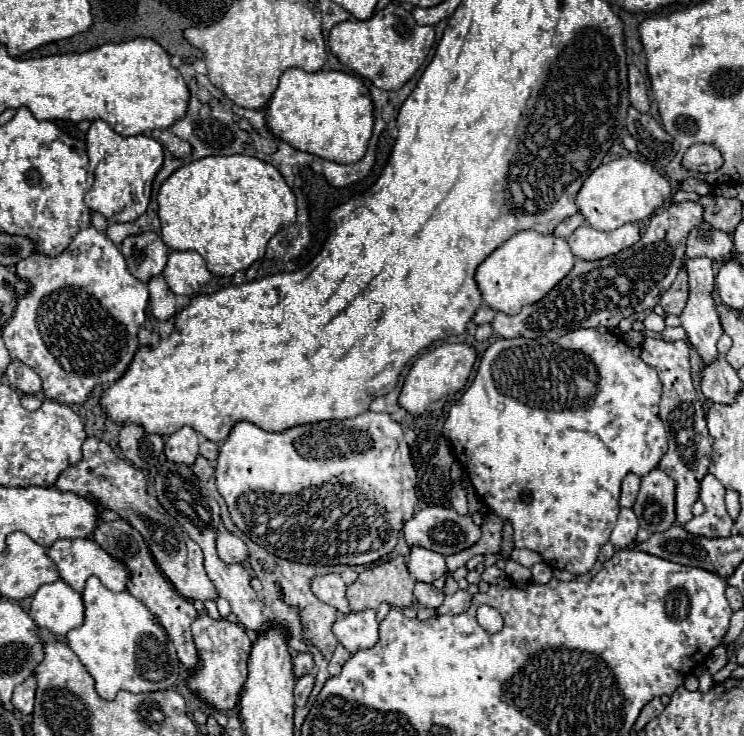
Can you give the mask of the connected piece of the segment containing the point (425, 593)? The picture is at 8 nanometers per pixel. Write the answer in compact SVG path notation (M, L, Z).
M417 582L413 594L415 594L415 598L417 598L417 602L419 602L421 606L433 608L433 610L437 610L437 608L441 606L443 598L445 598L445 594L443 594L441 590L437 590L435 586L425 584L425 582Z

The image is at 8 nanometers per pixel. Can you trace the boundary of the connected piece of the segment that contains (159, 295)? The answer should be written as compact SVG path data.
M153 276L153 280L149 280L149 306L157 320L169 320L177 312L175 294L169 290L163 276Z

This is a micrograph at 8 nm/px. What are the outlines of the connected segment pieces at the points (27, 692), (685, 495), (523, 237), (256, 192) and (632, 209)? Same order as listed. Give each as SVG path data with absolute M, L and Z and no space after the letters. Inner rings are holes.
M29 676L25 682L21 682L15 690L13 690L13 704L19 712L23 714L31 714L33 712L33 702L35 702L35 690L37 690L37 680L35 676Z
M645 338L641 346L641 358L645 364L653 366L663 382L663 394L659 402L659 416L665 424L665 430L669 434L669 450L661 458L659 468L669 474L677 482L677 522L685 526L693 514L691 506L699 498L699 482L707 474L709 468L709 456L711 456L711 436L707 432L705 424L705 412L701 406L701 400L695 392L693 378L691 378L691 366L689 366L689 346L685 340L665 342L661 338Z
M523 230L485 258L485 262L477 268L475 280L479 284L483 300L493 310L517 314L523 306L539 302L571 272L573 264L575 256L565 238L559 238L555 234L539 234L535 230Z
M207 156L175 170L159 190L161 238L171 250L195 250L207 262L207 270L217 276L233 276L247 270L255 260L263 258L267 242L281 228L295 222L295 194L283 176L267 162L253 156Z
M627 156L595 168L583 182L583 188L579 190L575 202L589 226L597 230L615 230L629 222L645 222L659 206L671 198L671 194L673 190L669 180L661 176L649 162Z

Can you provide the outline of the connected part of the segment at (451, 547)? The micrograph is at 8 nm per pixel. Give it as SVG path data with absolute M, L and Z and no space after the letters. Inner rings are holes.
M427 506L423 510L419 510L411 520L407 520L403 524L403 536L409 544L409 548L413 546L421 546L421 548L429 548L433 552L439 554L455 554L461 552L469 546L473 546L479 536L481 536L481 528L473 524L471 514L467 516L459 516L453 508L439 508L439 506Z

